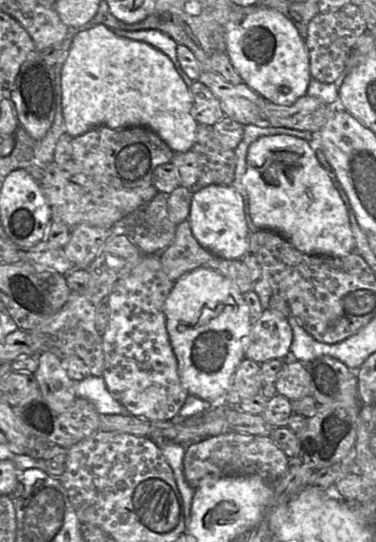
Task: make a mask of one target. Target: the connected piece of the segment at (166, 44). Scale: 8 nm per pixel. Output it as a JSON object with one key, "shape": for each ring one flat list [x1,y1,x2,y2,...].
{"shape":[[111,29,111,30,118,36,126,37,136,41,142,41,159,49,167,57,169,57,177,73,181,76,186,86,188,88,191,87,194,81,191,80,180,67,176,52,177,43,167,34,161,32,160,30,153,30,153,29,138,30,138,31,127,31,121,29]]}

